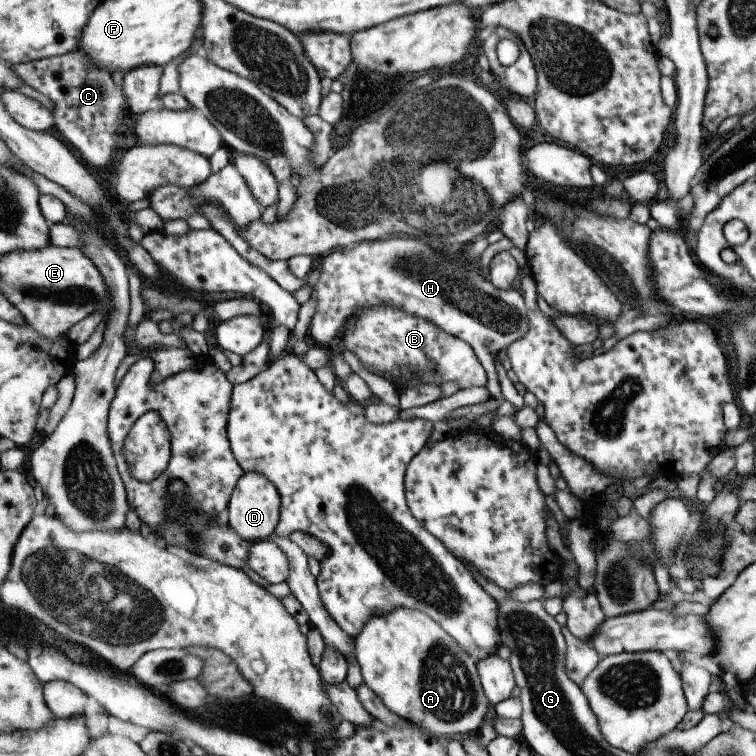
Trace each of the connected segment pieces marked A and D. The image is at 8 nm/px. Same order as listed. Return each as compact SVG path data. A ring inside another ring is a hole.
M398 608L391 614L374 616L355 639L355 653L363 682L402 718L440 740L464 739L479 734L492 703L483 688L478 662L430 614L421 610Z
M249 472L243 474L238 482L230 500L230 508L225 516L233 530L249 542L261 542L272 538L278 531L280 517L282 516L282 494L279 494L278 486L267 476Z

